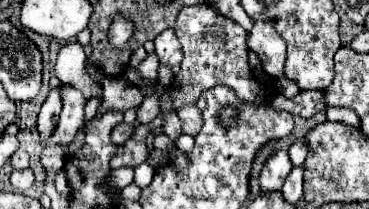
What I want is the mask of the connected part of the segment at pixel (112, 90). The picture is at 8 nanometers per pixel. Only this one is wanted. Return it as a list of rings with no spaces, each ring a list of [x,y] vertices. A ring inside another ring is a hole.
[[[104,78],[102,90],[104,90],[104,102],[97,111],[96,117],[108,112],[108,110],[126,112],[130,108],[138,108],[144,100],[144,94],[124,78],[110,80],[110,82],[108,82],[108,78]]]

